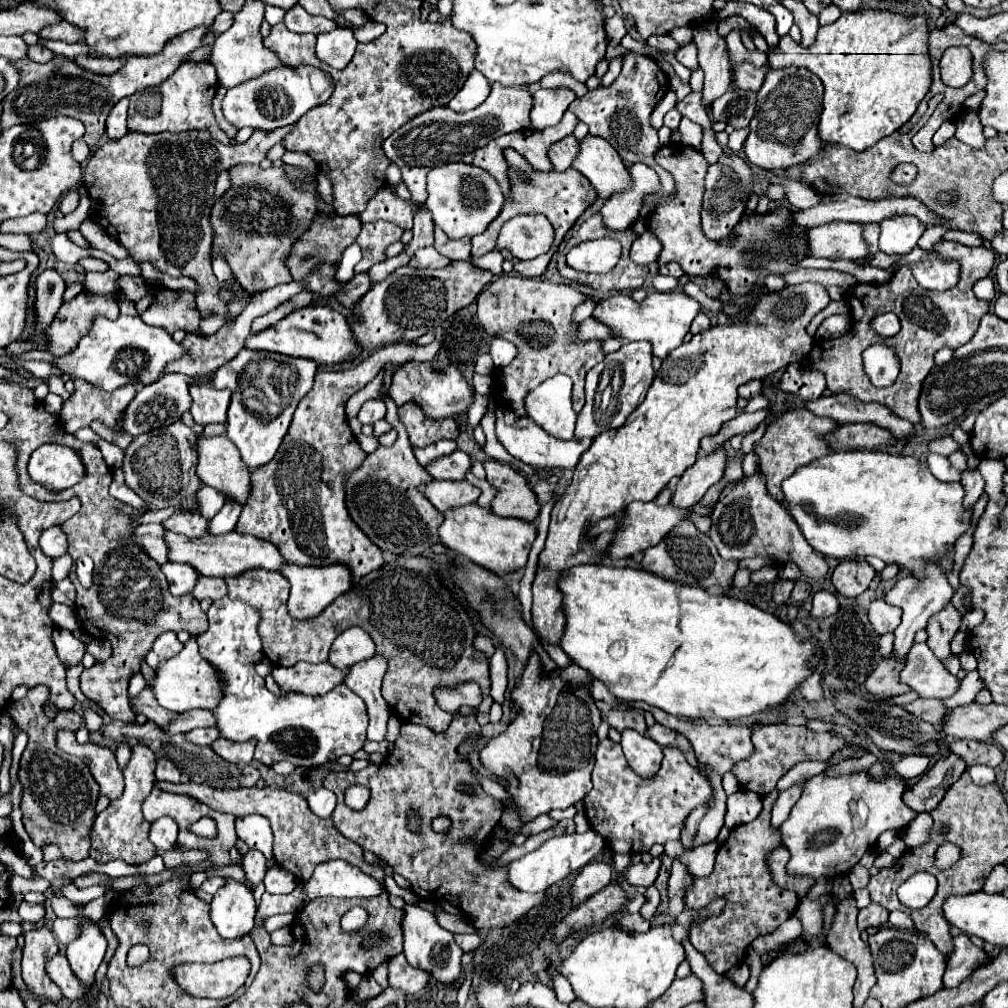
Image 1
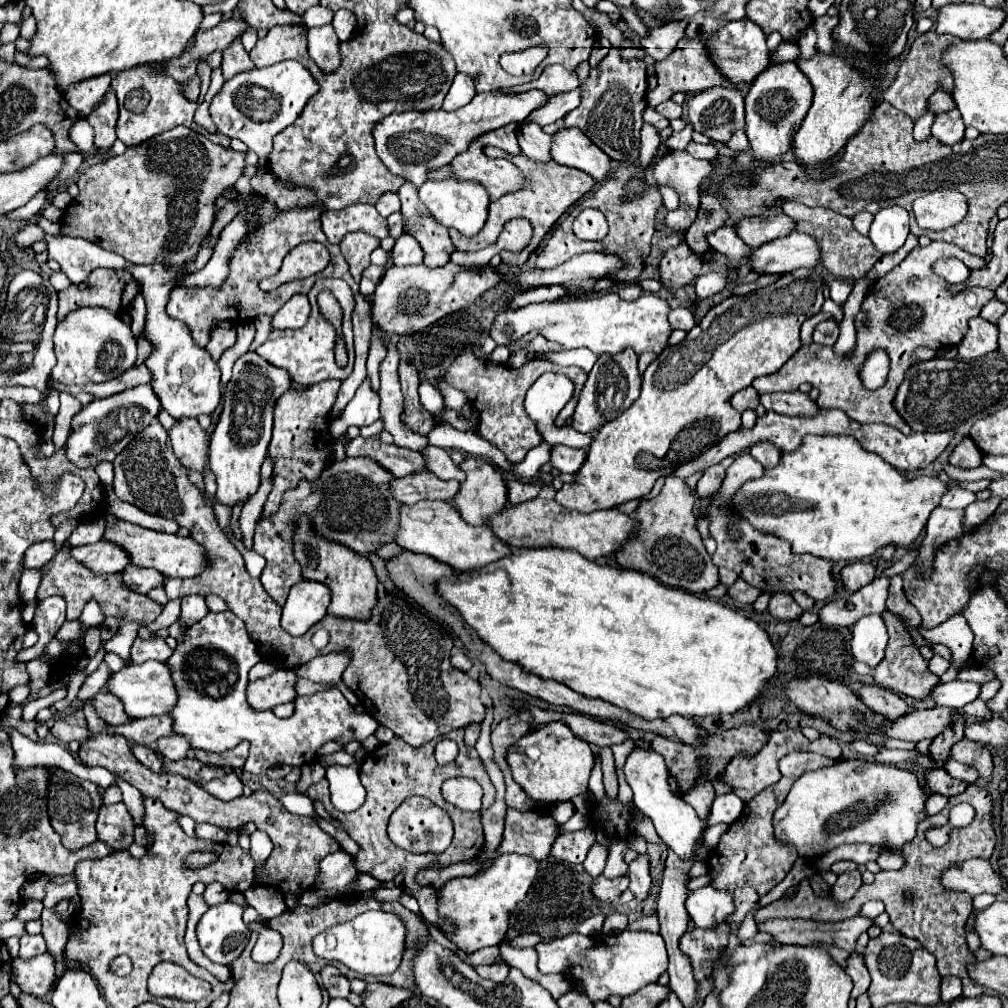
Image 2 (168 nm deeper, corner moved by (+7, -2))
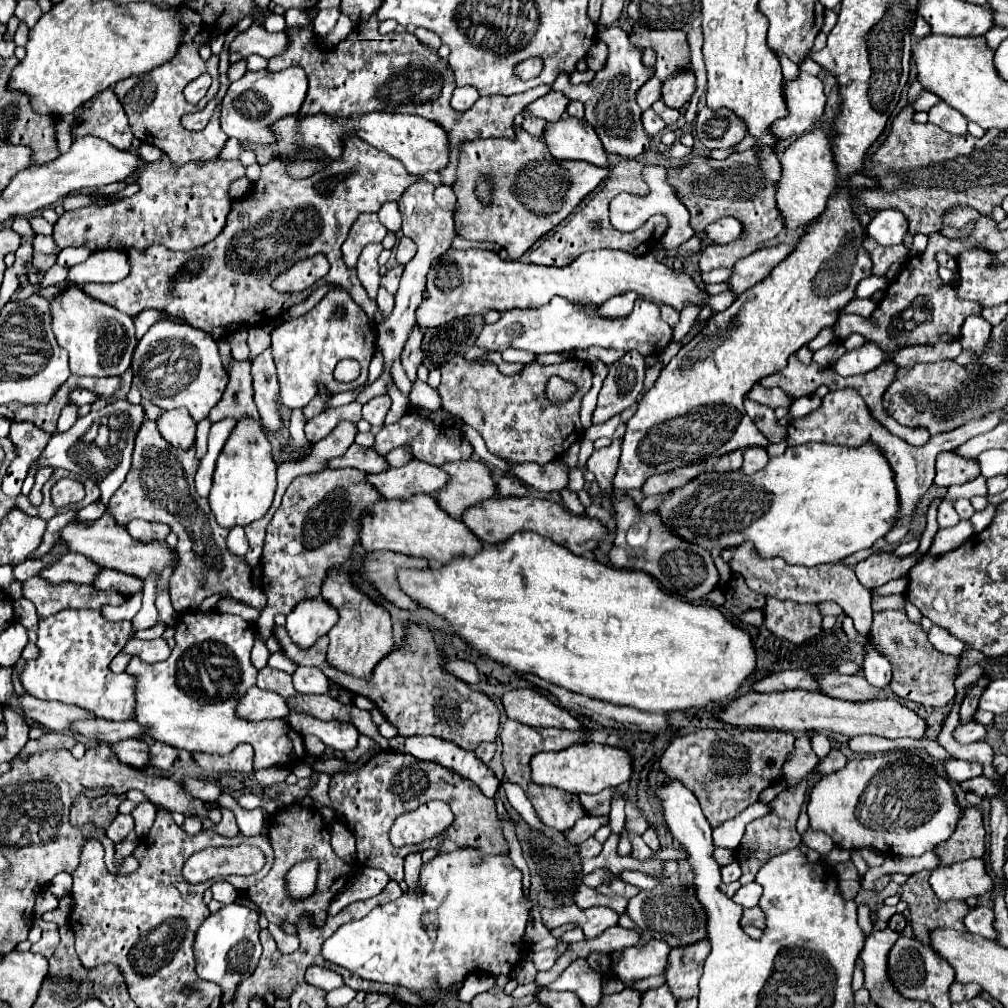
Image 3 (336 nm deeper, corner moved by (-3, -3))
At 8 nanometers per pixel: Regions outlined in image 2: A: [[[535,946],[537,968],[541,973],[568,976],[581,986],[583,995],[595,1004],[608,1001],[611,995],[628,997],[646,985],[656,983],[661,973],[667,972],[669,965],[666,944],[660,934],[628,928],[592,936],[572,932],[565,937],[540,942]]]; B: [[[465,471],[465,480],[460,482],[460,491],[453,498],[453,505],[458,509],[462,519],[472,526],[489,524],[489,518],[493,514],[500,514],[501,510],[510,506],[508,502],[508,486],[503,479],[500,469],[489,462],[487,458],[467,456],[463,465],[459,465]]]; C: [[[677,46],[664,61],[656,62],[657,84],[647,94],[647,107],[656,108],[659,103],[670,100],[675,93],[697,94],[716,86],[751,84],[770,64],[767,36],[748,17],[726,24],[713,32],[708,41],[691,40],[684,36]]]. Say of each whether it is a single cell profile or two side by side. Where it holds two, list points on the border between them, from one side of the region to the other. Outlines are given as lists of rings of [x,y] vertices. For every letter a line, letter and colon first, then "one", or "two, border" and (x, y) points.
A: one
B: one
C: two, border (705, 42), (704, 47), (707, 50), (708, 58), (732, 85)

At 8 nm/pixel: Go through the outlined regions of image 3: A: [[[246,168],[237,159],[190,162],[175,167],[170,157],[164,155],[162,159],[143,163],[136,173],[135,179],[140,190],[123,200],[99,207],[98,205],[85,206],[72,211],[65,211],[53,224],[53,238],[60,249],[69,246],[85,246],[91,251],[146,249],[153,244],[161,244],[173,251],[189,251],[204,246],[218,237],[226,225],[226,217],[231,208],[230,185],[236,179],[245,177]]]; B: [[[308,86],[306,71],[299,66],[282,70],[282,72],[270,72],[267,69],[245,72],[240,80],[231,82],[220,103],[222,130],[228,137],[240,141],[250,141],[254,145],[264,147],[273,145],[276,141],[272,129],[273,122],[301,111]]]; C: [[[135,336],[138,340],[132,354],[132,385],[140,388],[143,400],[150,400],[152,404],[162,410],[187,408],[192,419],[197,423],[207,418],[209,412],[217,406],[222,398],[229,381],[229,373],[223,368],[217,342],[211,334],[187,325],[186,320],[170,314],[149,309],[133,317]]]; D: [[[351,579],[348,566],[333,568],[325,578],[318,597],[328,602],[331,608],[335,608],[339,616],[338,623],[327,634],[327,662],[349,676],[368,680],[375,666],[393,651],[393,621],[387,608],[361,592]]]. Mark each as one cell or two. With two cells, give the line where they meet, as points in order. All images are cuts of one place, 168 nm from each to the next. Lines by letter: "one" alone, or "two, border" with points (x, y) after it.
A: one
B: one
C: two, border (186, 325), (170, 320), (159, 320), (139, 340)
D: one

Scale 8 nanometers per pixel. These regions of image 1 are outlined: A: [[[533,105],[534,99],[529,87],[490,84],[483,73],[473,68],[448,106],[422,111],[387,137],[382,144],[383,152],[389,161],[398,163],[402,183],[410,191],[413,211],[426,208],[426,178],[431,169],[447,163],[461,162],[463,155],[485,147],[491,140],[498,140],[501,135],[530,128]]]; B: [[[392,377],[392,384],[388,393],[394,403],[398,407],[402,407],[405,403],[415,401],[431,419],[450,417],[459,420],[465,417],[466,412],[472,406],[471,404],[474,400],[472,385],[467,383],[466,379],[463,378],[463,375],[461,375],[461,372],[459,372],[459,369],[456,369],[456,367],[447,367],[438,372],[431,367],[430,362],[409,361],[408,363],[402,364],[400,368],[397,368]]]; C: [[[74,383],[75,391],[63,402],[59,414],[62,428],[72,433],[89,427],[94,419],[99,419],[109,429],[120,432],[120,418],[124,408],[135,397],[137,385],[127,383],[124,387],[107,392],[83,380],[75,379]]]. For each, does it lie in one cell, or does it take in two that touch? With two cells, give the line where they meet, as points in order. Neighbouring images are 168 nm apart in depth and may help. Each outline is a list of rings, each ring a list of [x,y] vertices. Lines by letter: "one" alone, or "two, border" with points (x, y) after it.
A: two, border (491, 84), (487, 96), (475, 108), (456, 111), (452, 110), (448, 105)
B: one
C: one

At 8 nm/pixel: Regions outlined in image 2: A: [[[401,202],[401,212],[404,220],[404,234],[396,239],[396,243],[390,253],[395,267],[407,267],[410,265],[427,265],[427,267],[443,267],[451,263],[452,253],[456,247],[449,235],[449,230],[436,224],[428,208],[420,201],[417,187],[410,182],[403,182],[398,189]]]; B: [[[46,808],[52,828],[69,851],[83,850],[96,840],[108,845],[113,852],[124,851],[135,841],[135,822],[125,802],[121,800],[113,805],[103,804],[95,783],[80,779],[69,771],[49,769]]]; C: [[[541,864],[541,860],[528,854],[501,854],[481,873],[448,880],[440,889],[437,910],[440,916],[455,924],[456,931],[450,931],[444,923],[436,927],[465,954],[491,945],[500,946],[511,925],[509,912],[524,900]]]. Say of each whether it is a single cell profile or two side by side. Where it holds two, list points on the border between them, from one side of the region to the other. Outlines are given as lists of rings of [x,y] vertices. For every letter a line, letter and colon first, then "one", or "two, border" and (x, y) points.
A: two, border (405, 232), (414, 239), (423, 251), (423, 263)
B: two, border (102, 803), (94, 823), (97, 839)
C: one

